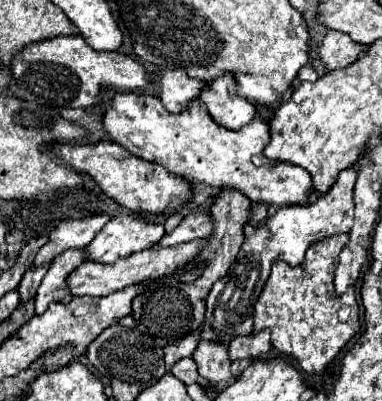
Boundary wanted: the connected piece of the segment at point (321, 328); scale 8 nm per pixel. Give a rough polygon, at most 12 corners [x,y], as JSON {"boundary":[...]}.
{"boundary":[[347,239],[275,261],[253,331],[305,373],[359,333],[353,289],[333,271]]}

